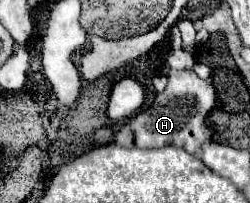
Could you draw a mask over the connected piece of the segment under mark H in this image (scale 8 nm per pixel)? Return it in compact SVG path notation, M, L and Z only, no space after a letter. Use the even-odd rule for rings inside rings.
M170 70L168 86L160 92L154 104L126 122L114 138L118 146L136 146L136 148L164 148L178 146L190 154L196 154L212 138L212 130L206 124L208 114L216 106L216 90L210 80L200 80L194 70Z

